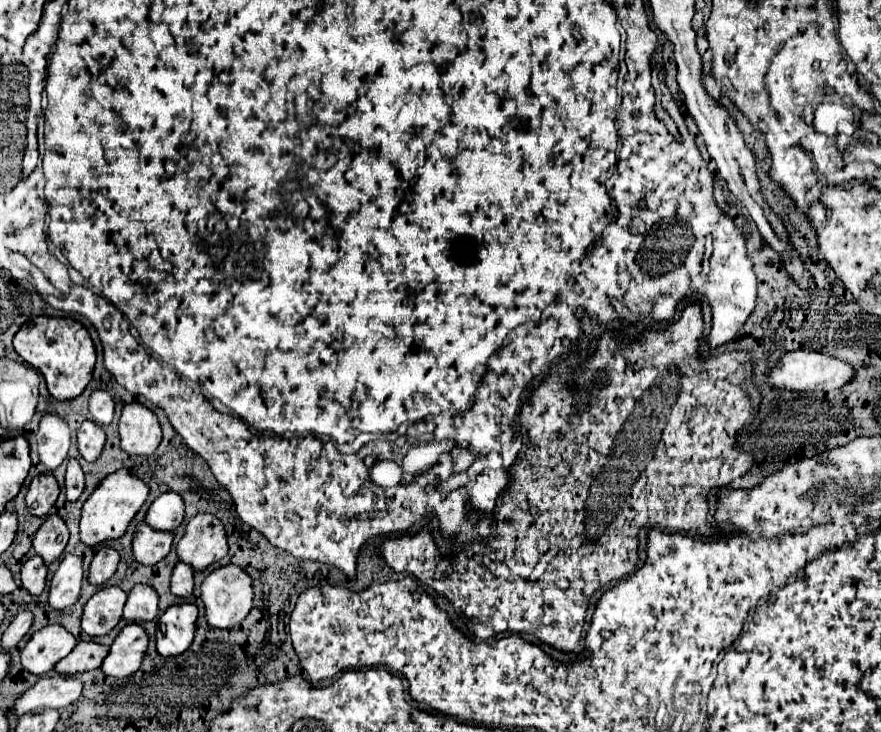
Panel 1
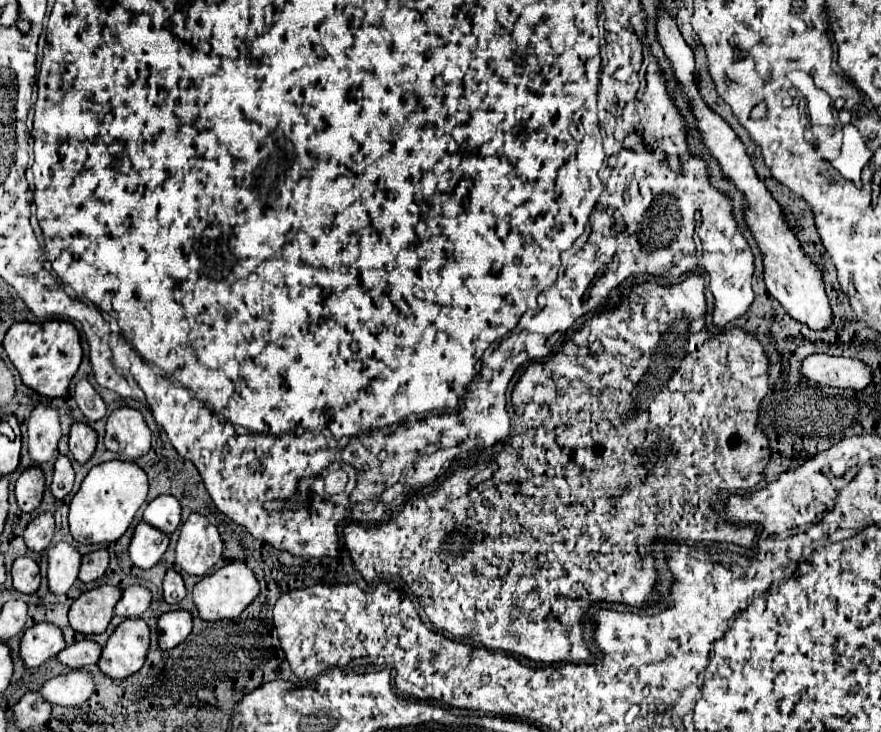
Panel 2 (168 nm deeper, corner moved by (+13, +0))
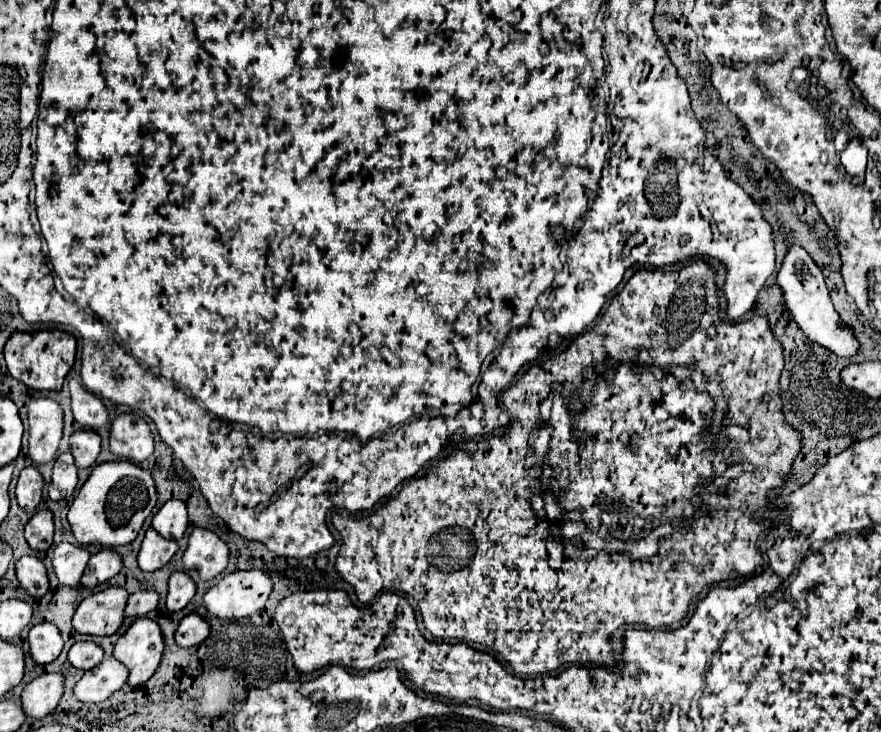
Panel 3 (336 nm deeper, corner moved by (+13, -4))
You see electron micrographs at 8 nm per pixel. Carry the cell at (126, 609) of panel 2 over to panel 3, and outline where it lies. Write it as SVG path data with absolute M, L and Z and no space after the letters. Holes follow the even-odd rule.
M136 591L130 595L126 605L126 617L146 617L146 613L154 611L158 605L156 591Z

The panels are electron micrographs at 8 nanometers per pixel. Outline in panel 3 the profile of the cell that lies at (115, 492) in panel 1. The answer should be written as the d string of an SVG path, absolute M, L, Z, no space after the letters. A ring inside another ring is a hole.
M130 461L100 463L74 497L72 507L68 511L68 523L72 527L74 537L82 545L118 547L132 543L136 539L146 517L152 513L154 505L156 505L156 485L148 471ZM108 491L110 491L110 523L106 517Z

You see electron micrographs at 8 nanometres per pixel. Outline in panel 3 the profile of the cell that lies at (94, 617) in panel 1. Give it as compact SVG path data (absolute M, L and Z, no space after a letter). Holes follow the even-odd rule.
M108 587L86 597L72 619L72 625L82 635L114 635L124 621L128 591L124 587Z

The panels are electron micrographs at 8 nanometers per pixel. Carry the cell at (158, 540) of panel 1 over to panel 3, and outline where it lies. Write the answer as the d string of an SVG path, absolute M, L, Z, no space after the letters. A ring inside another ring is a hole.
M152 527L146 531L142 549L138 553L138 565L142 571L158 571L162 569L178 551L178 543L172 539L164 539Z

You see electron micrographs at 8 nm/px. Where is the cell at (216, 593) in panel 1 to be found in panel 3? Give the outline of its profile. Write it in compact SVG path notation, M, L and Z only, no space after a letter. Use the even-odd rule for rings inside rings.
M236 571L206 591L204 605L220 619L240 619L260 611L270 593L272 581L264 571Z

